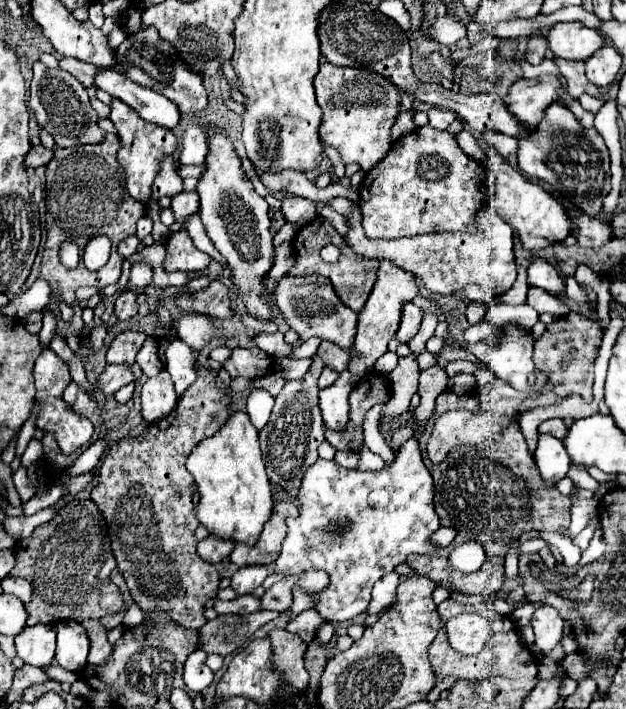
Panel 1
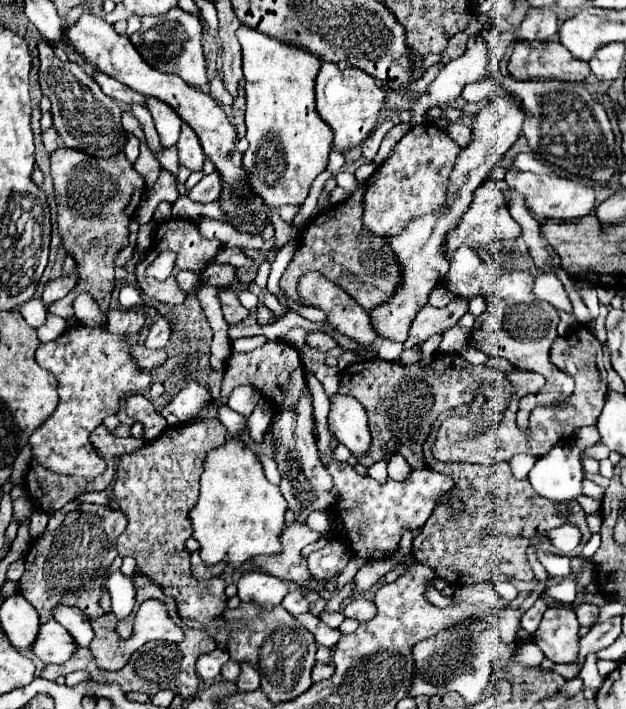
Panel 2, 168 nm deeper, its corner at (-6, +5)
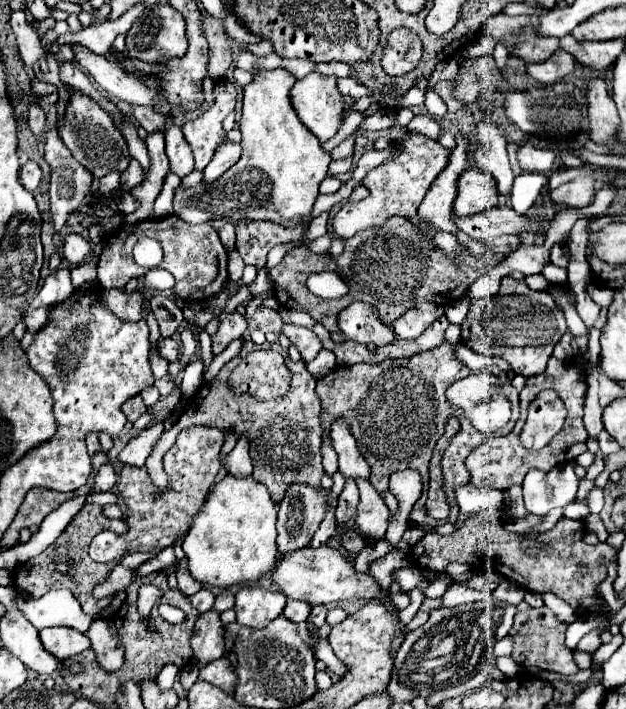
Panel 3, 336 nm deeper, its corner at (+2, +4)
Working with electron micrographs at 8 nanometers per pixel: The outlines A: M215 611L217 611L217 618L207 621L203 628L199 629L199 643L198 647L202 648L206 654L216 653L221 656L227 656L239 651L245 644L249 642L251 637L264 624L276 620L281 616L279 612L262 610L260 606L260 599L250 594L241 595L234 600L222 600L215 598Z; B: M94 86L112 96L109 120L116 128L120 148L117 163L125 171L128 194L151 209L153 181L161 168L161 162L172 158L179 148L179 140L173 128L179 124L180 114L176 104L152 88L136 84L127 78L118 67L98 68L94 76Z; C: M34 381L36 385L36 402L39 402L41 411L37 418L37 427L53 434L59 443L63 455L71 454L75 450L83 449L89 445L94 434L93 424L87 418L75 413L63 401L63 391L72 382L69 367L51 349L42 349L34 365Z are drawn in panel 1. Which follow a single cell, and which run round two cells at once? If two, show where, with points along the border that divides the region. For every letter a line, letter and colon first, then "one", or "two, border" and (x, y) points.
A: two, border (261, 610), (258, 609), (246, 614), (229, 613), (219, 615)
B: two, border (112, 98), (118, 97), (147, 121), (163, 125), (172, 130)
C: one

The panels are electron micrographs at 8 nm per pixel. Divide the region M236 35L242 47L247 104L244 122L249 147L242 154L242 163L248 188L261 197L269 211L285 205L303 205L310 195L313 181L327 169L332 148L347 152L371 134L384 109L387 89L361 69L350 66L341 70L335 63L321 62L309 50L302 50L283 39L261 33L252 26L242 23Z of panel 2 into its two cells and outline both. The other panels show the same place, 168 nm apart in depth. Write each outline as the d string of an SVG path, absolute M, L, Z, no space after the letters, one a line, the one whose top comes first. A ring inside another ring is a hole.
M242 23L238 26L237 37L242 47L242 69L246 109L244 122L247 126L248 149L242 154L248 188L264 201L265 208L281 208L285 205L300 206L310 195L313 181L327 169L334 134L329 125L319 117L315 109L315 78L322 62L309 50L286 43L283 39L261 33L252 26Z
M322 62L315 78L314 91L315 109L334 134L332 146L347 152L364 142L378 123L387 89L361 69L350 66L341 70L335 63Z

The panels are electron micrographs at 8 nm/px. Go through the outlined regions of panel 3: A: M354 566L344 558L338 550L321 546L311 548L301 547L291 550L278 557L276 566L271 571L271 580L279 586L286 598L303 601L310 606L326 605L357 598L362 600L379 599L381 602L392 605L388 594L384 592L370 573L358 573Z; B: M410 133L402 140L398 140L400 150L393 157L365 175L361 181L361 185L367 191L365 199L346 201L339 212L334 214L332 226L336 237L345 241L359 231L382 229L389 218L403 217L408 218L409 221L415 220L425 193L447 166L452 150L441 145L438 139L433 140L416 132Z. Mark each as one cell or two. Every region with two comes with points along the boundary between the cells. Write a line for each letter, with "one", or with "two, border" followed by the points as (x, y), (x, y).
A: one
B: one

